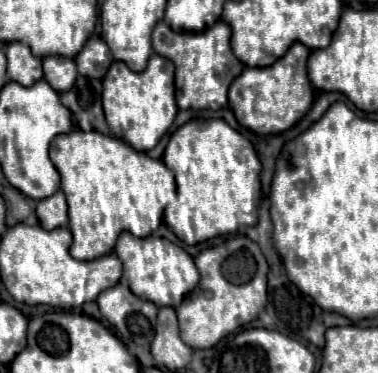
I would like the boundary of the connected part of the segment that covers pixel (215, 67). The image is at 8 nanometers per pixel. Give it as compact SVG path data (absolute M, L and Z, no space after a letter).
M219 20L205 32L173 32L165 22L153 30L153 50L175 64L175 88L179 110L219 110L227 106L229 84L241 74L243 64L237 62L229 48L229 26Z

